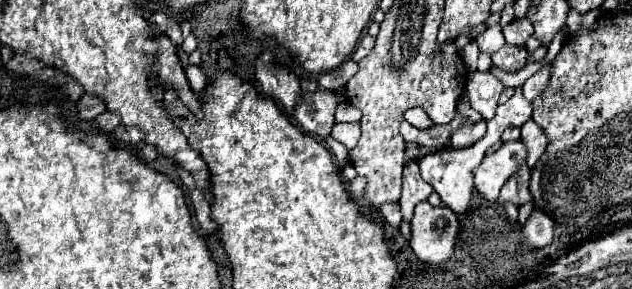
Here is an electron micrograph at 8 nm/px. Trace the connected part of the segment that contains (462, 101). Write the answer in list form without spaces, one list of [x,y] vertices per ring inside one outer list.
[[[463,92],[463,94],[461,94],[461,98],[457,100],[457,110],[459,110],[463,116],[473,118],[473,122],[479,122],[479,120],[483,118],[479,112],[475,112],[475,110],[471,108],[471,104],[469,104],[469,100],[467,100],[467,92]]]

